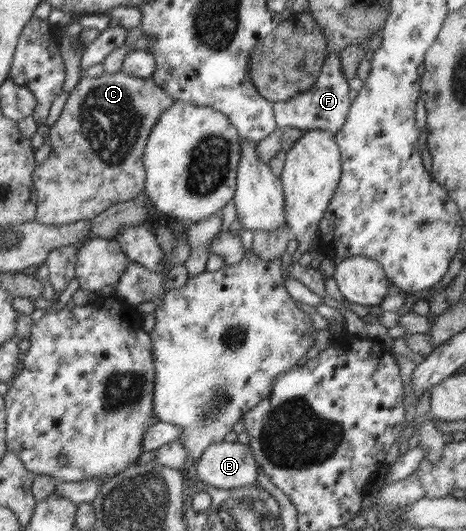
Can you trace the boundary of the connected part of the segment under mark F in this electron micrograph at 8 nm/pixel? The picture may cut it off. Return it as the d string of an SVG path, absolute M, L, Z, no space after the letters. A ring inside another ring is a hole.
M332 51L323 63L315 85L307 92L292 96L289 100L273 102L273 112L279 127L294 127L303 132L324 130L335 134L346 123L350 101L350 87L341 66L340 51Z

